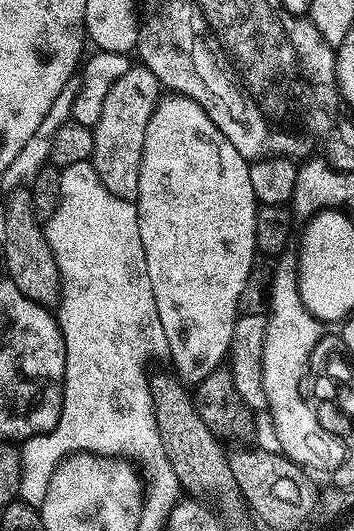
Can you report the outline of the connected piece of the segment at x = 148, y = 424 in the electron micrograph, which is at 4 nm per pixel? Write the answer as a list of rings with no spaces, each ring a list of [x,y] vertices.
[[[92,161],[71,164],[61,170],[61,199],[59,208],[44,223],[45,239],[55,258],[61,277],[61,297],[55,306],[57,322],[61,326],[61,335],[65,341],[65,383],[63,384],[63,408],[55,428],[46,434],[31,436],[23,443],[23,498],[31,506],[40,508],[43,496],[47,496],[47,484],[51,484],[51,476],[62,458],[74,452],[94,452],[110,456],[133,456],[136,450],[141,450],[145,442],[153,442],[153,423],[157,421],[155,409],[155,390],[149,386],[149,374],[145,365],[153,354],[153,349],[162,345],[161,325],[155,308],[155,292],[151,292],[151,276],[147,276],[147,260],[143,256],[143,240],[139,240],[139,220],[136,205],[128,198],[116,198],[99,180]]]

